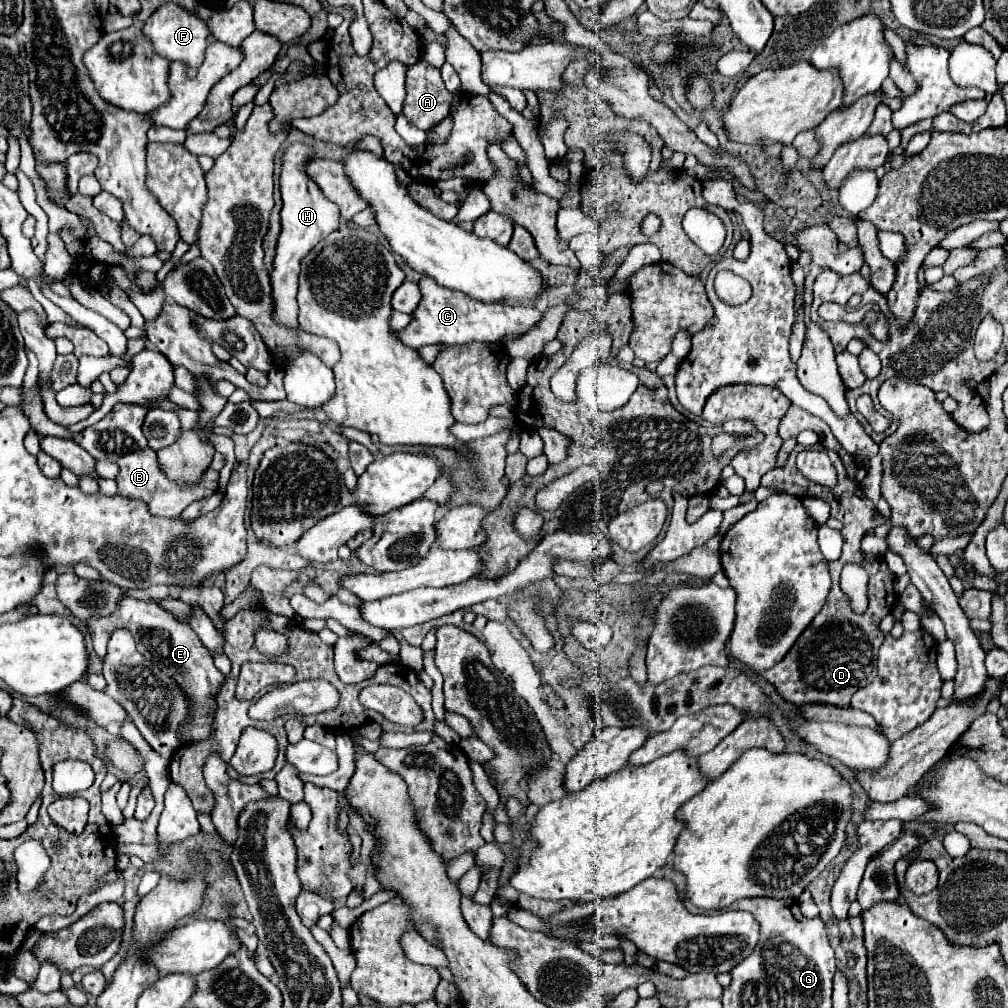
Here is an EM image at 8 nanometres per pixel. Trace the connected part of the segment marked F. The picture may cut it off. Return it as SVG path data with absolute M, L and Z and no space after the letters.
M173 2L159 6L151 14L151 18L143 24L143 32L153 42L155 52L159 52L163 58L167 58L171 62L175 62L175 60L187 62L189 72L195 72L195 66L199 66L203 62L205 48L207 48L207 42L209 42L209 36L211 36L211 30L207 28L205 20L201 20L197 14L177 6Z

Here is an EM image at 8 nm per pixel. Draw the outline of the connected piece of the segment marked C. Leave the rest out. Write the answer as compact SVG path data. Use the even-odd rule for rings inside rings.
M423 276L417 284L423 294L423 300L413 312L413 320L409 322L409 326L397 332L399 340L411 348L421 348L427 344L469 344L469 342L501 344L507 336L527 334L543 318L543 312L539 312L533 306L485 304L479 300L471 300L467 294L439 286L429 276Z

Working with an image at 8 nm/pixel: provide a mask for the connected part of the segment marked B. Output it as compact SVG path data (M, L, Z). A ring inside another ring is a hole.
M115 404L115 408L103 420L75 434L75 442L85 448L95 460L105 460L107 446L107 460L119 464L119 474L115 480L118 493L122 497L143 500L149 512L155 516L179 516L191 502L207 498L217 490L219 474L215 470L205 470L199 484L183 484L179 480L169 480L169 476L165 476L165 472L161 470L155 452L147 446L147 438L141 432L145 414L147 410L135 404Z

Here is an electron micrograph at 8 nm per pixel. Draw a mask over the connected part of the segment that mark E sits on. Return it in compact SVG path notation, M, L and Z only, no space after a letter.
M123 598L123 600L119 600L119 610L115 610L109 616L101 616L101 618L91 616L85 620L85 626L87 626L87 632L91 634L93 650L100 658L105 657L107 653L107 643L111 632L115 628L129 628L135 636L139 652L149 662L159 666L161 672L175 678L177 684L187 694L189 702L193 704L189 724L181 726L181 742L187 744L187 742L197 742L201 738L211 740L211 734L213 734L211 724L213 724L215 712L217 712L217 694L219 694L219 688L223 686L225 676L215 668L211 652L203 646L203 642L199 640L199 636L193 632L193 628L189 624L179 624L163 608L159 608L153 602Z

